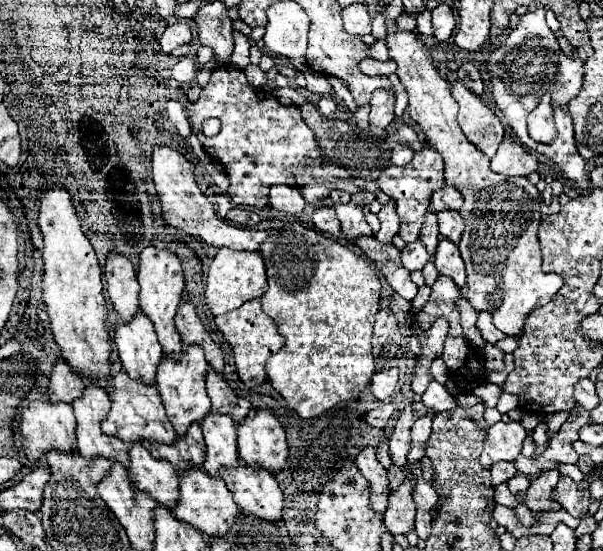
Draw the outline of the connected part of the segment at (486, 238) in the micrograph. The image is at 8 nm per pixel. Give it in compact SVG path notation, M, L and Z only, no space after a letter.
M385 21L385 27L387 27L385 43L389 47L389 59L397 63L395 75L399 77L399 81L403 83L403 87L409 95L407 111L409 111L411 119L421 127L427 143L443 155L445 183L457 187L465 201L459 211L465 219L465 231L463 231L463 239L459 243L459 251L461 251L461 257L463 257L465 269L467 269L467 287L463 289L463 293L475 311L491 311L493 323L499 331L503 331L505 335L511 335L511 337L519 337L519 335L523 335L527 315L533 309L549 303L561 287L559 275L545 275L541 271L543 253L541 253L539 239L537 239L537 229L539 229L539 221L541 221L539 191L527 177L511 179L511 177L493 173L489 169L487 155L483 155L477 147L471 147L471 143L463 135L463 131L457 123L457 103L451 97L451 85L445 79L441 79L441 75L433 67L431 53L425 47L425 43L421 41L421 37L415 31L397 29L395 21Z

